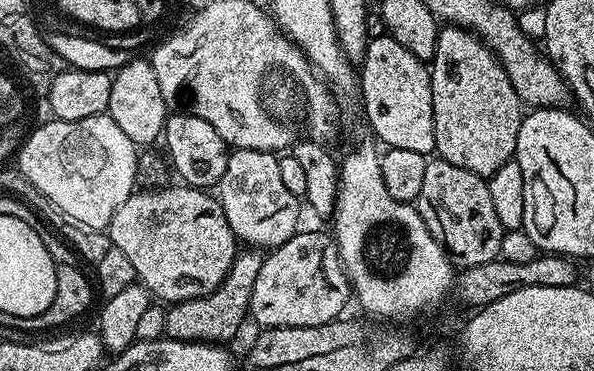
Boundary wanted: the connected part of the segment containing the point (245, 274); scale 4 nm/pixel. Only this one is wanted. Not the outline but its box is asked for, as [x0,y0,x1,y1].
[164,250,264,344]

